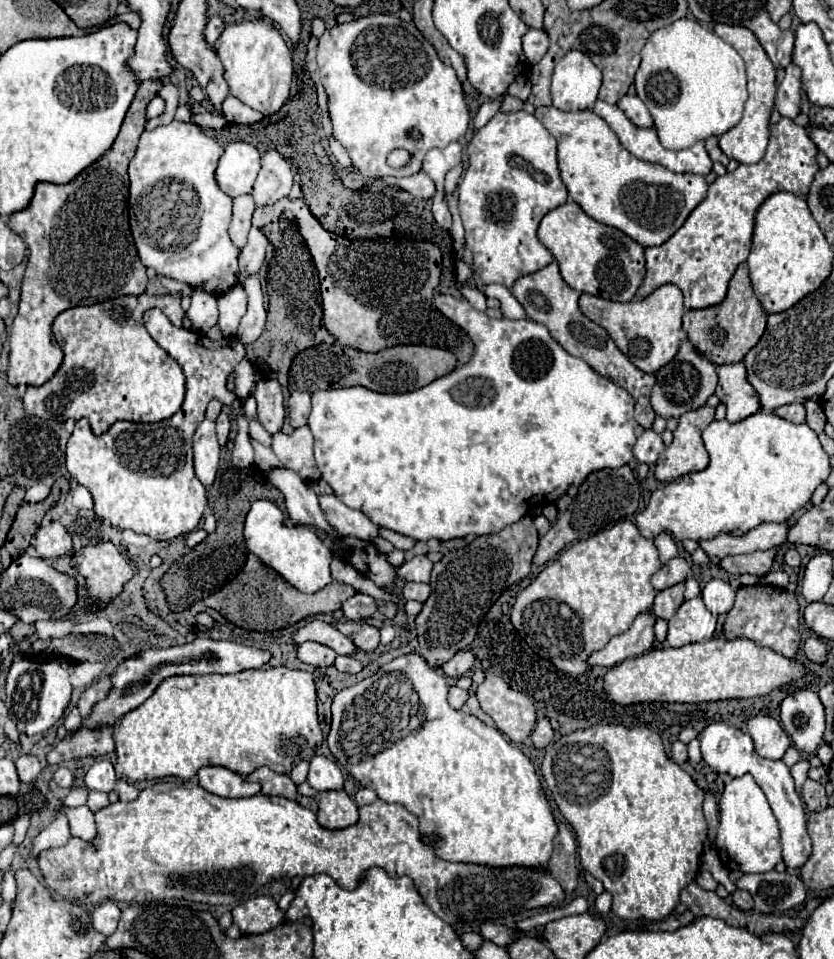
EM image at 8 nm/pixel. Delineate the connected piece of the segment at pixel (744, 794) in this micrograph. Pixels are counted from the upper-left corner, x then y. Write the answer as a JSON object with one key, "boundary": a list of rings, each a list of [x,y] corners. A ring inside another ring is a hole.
{"boundary":[[[748,775],[732,779],[720,797],[720,825],[716,833],[716,849],[722,865],[728,871],[740,869],[744,873],[766,873],[782,861],[782,845],[778,821],[766,801],[762,789]]]}

